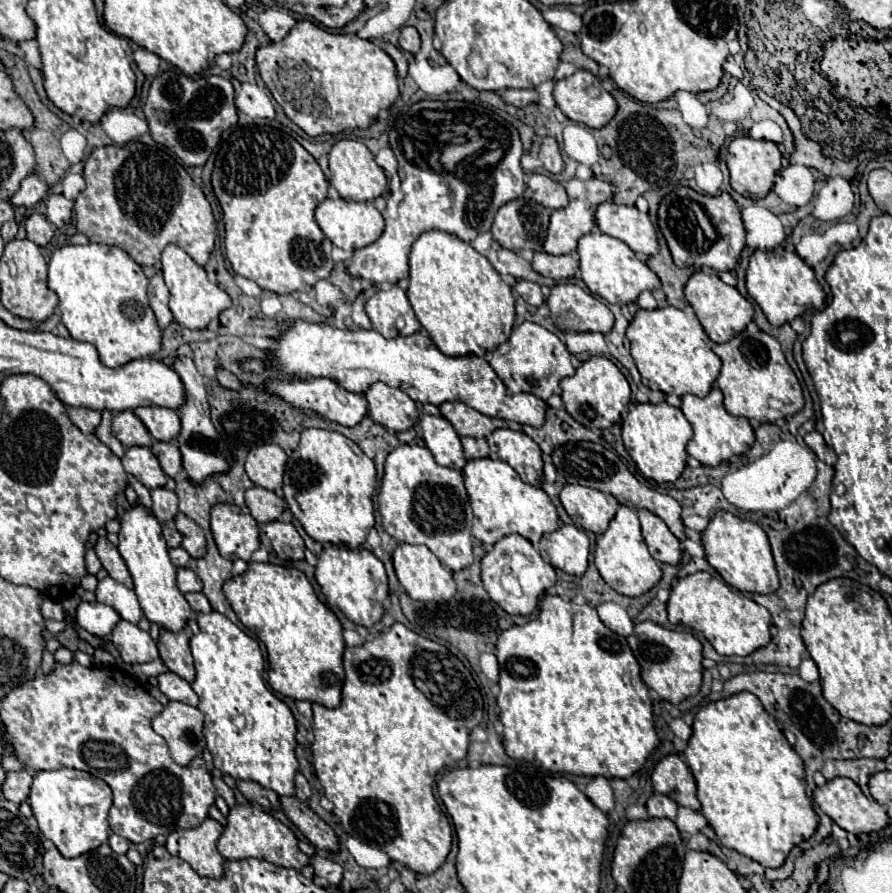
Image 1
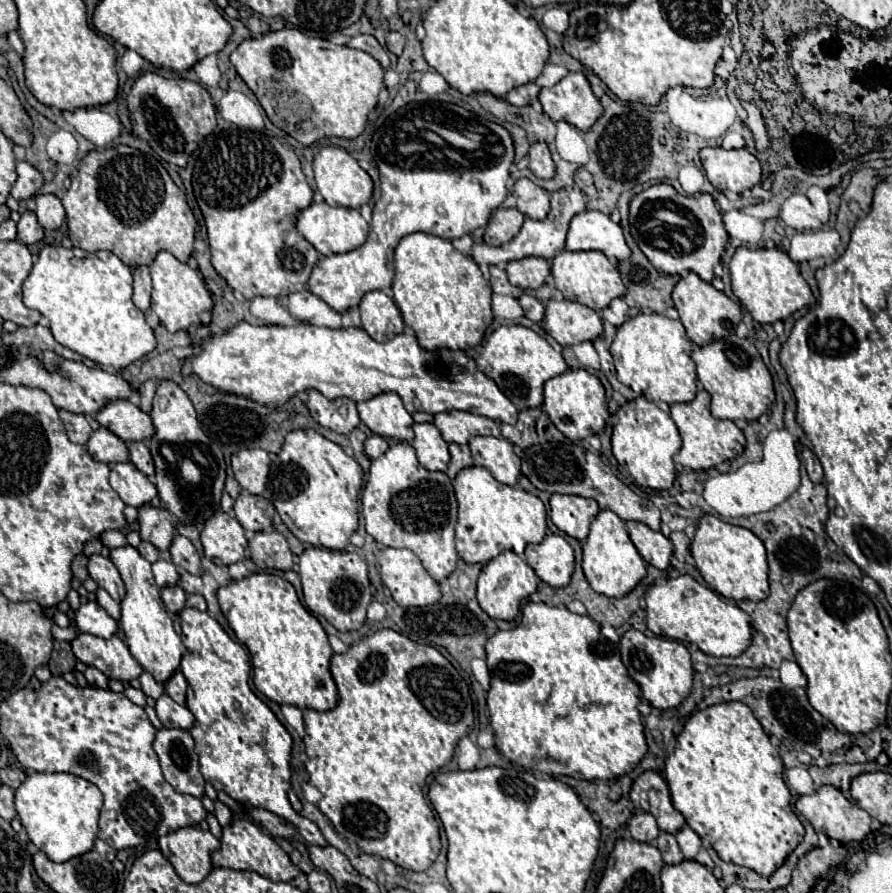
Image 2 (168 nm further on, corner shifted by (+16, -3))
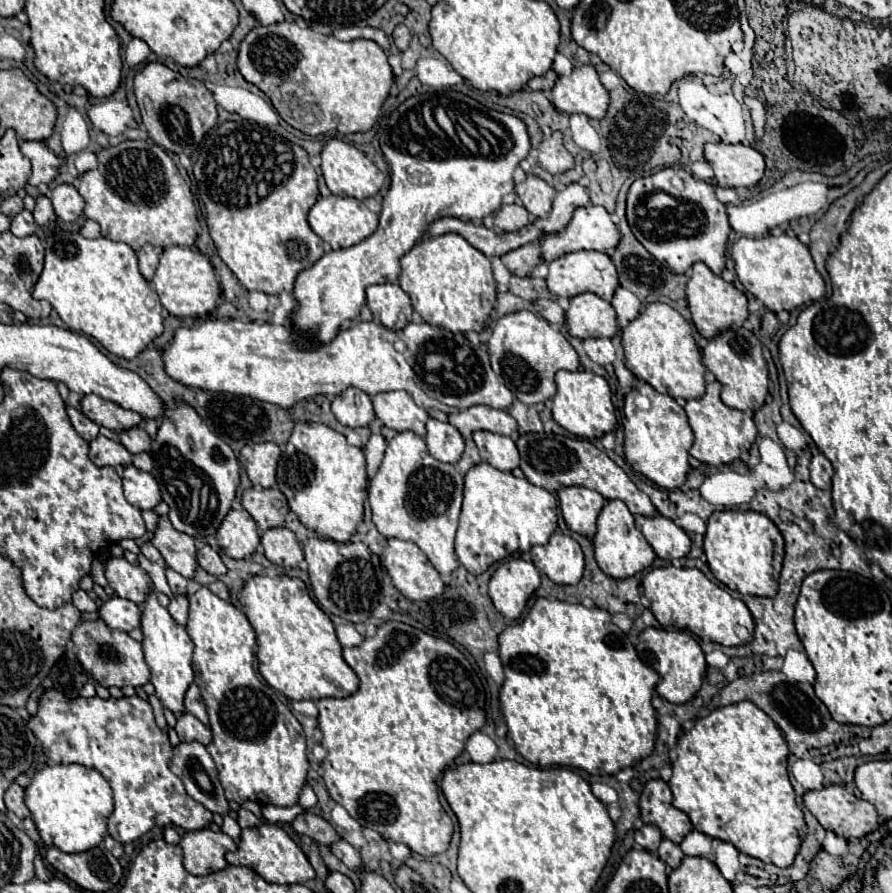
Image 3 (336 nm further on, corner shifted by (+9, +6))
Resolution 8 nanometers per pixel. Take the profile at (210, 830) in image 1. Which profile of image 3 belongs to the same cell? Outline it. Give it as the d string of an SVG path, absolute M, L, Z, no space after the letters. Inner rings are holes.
M209 828L185 832L179 846L183 848L185 870L203 876L227 866L225 852L235 850L235 842L225 832L213 832Z

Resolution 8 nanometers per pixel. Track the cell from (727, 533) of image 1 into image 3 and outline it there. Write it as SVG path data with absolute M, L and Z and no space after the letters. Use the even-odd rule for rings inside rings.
M715 510L707 520L703 542L713 576L727 588L751 596L775 596L783 562L783 536L777 526L759 512Z

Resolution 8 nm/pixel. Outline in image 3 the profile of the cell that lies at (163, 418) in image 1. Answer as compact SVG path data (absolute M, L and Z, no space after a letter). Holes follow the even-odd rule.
M97 394L83 396L81 410L83 410L83 414L87 414L87 418L91 418L99 426L105 426L105 428L109 428L113 432L143 426L141 414L137 414L133 410L125 410L119 404L111 402L111 400L99 398Z

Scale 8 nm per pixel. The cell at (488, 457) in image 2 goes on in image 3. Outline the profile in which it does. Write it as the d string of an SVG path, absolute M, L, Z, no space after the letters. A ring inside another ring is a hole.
M475 432L473 440L479 448L481 460L489 462L497 470L511 472L519 466L519 450L509 436L491 434L491 432Z

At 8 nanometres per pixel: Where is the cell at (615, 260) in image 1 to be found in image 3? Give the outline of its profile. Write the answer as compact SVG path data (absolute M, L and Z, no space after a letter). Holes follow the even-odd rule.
M579 250L579 252L569 252L565 256L555 258L549 262L549 274L547 274L547 286L555 296L565 296L573 298L583 292L593 292L601 296L603 300L611 302L615 288L619 286L617 270L613 260L605 252L595 252L595 250Z

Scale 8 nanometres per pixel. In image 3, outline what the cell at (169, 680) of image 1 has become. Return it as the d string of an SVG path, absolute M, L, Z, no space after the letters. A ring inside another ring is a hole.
M183 712L179 718L177 718L177 724L175 724L175 730L179 734L179 740L187 740L191 742L191 738L207 744L211 740L211 730L199 720L195 718L191 712Z

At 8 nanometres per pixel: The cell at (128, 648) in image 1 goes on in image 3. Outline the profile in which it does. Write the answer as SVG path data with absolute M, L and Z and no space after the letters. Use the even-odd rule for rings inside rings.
M91 620L91 622L81 622L75 626L71 632L71 640L77 648L77 658L81 666L87 670L91 678L95 678L101 686L143 686L151 672L147 670L145 658L143 658L143 648L141 642L133 640L127 632L113 630L101 620Z

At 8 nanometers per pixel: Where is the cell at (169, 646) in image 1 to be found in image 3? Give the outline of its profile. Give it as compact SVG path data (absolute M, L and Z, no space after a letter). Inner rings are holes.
M193 682L193 684L187 688L187 692L185 692L185 708L187 708L191 714L195 714L203 724L209 724L209 722L207 722L205 704L203 704L203 700L201 700L201 694L199 694L199 688L197 688L195 682Z

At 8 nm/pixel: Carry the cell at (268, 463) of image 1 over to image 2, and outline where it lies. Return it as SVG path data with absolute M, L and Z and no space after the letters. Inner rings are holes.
M244 449L232 455L232 471L242 489L262 495L270 471L270 457L264 449Z

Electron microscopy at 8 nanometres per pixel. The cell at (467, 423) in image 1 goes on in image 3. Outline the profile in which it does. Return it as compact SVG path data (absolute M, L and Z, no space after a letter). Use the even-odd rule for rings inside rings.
M471 406L457 414L449 414L449 424L453 424L465 438L477 430L487 430L503 436L511 436L517 430L509 412L491 406Z

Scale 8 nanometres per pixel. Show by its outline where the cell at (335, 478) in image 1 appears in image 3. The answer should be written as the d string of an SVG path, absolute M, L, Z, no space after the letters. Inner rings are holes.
M297 422L287 442L285 456L277 466L277 486L305 528L323 538L347 542L363 520L363 502L367 496L363 450L351 446L343 434L325 424Z

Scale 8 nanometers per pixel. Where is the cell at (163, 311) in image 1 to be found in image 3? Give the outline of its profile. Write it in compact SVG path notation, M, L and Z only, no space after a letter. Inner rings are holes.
M143 246L139 252L137 252L137 258L139 258L139 270L143 274L143 278L147 282L151 282L153 274L155 274L155 268L157 268L157 262L159 262L159 254L153 246Z

